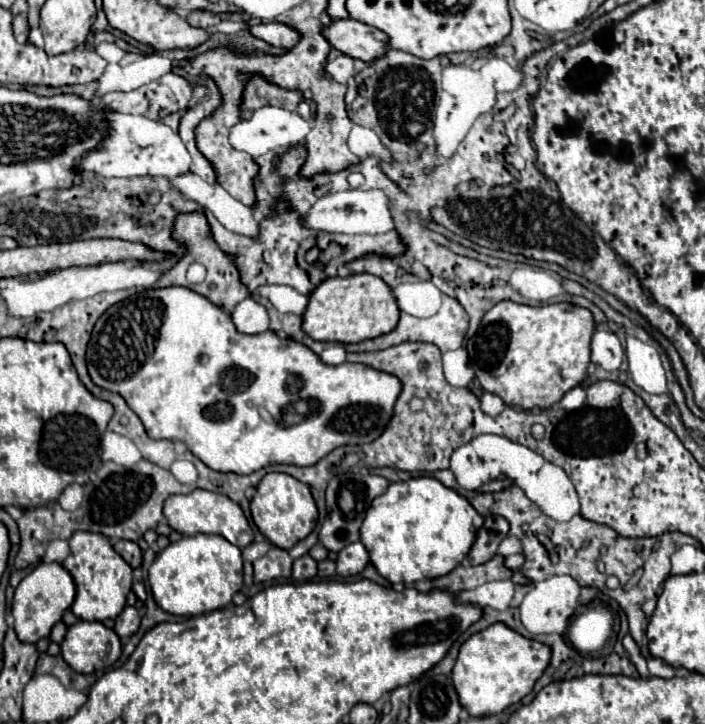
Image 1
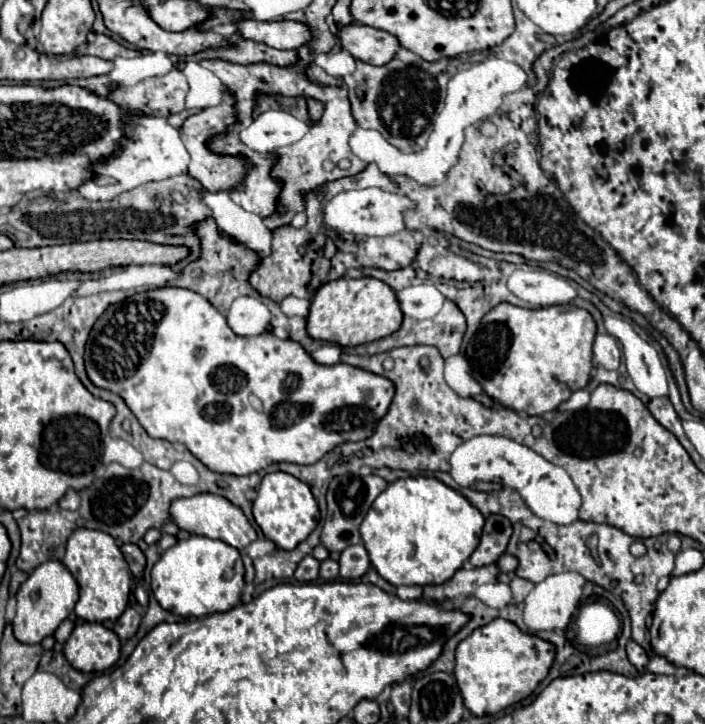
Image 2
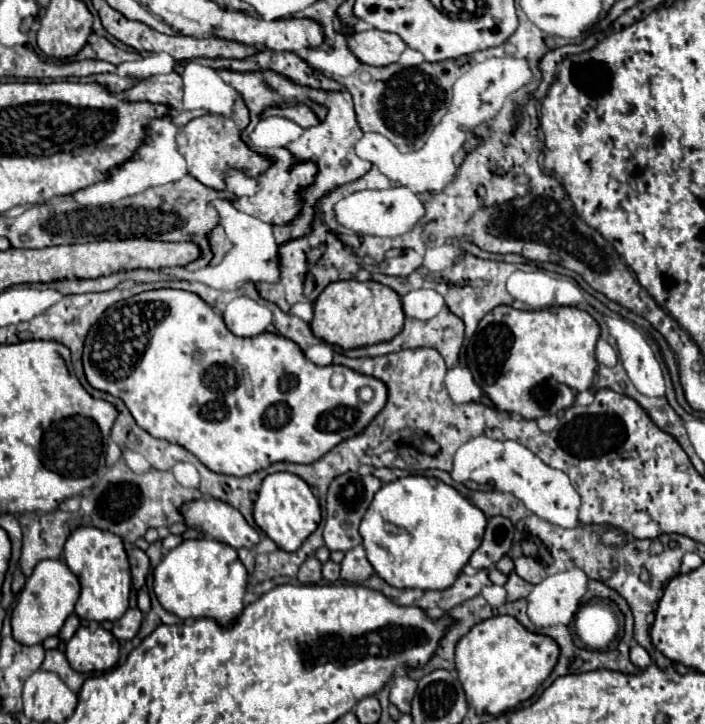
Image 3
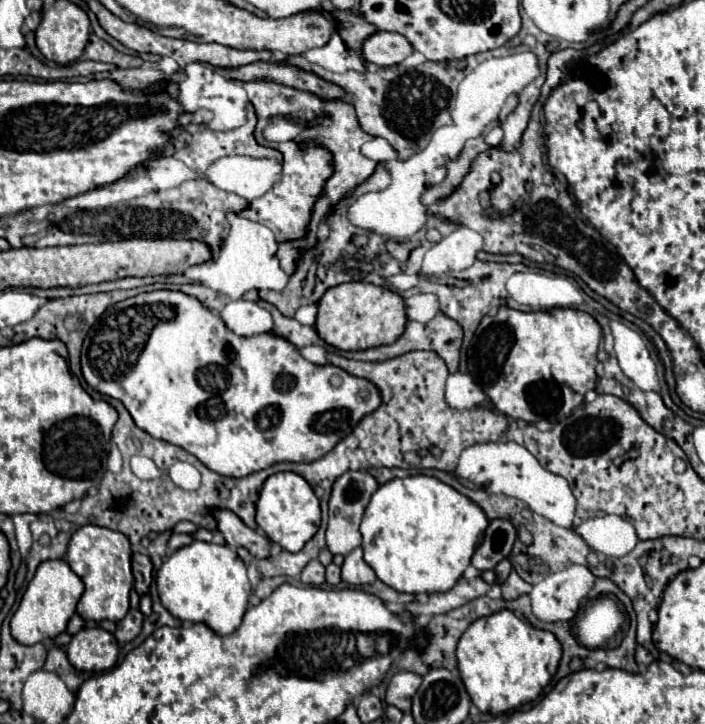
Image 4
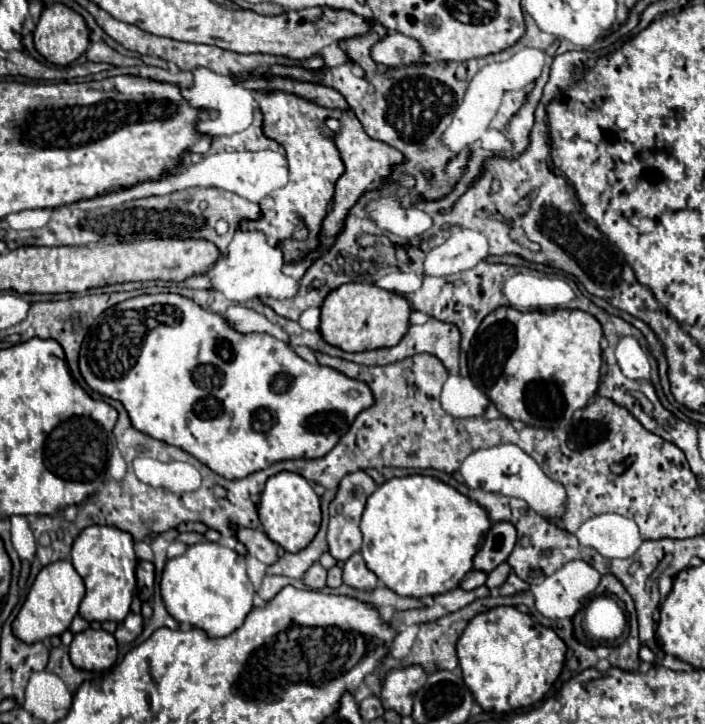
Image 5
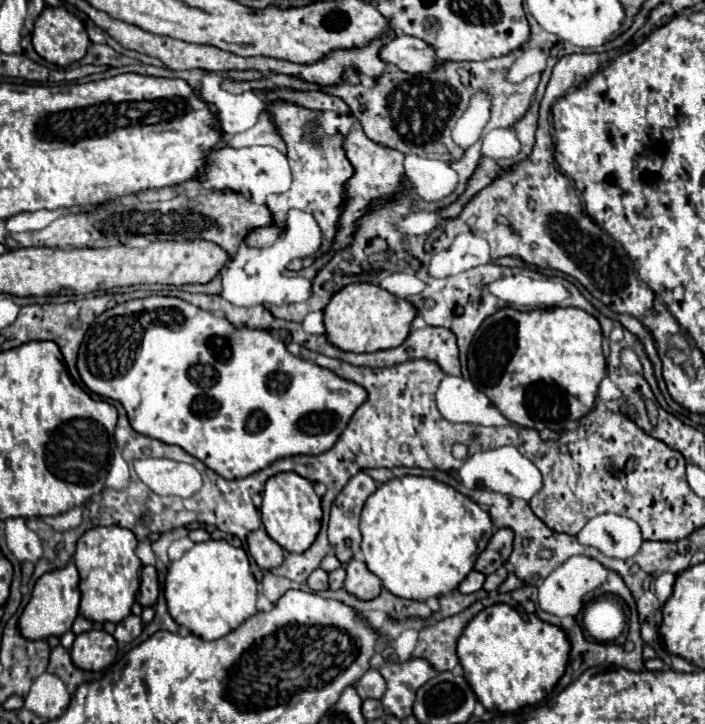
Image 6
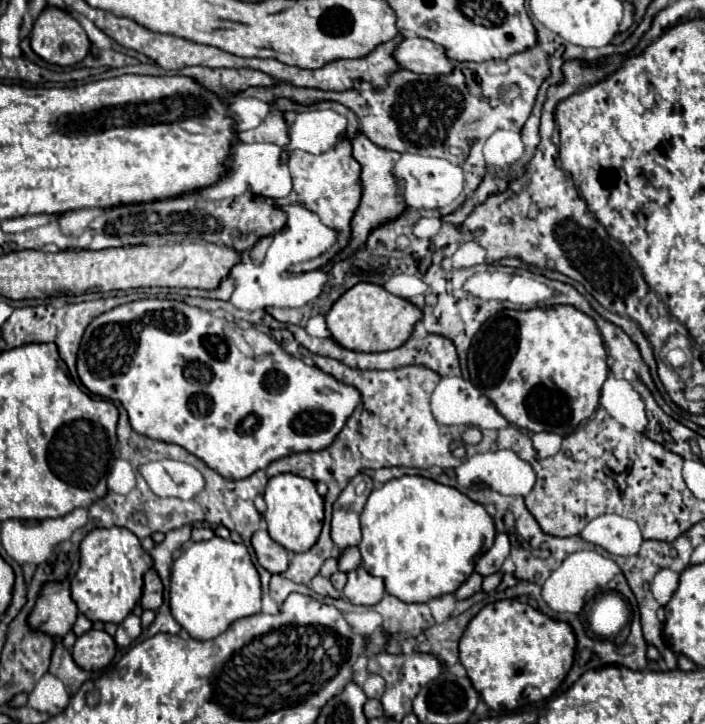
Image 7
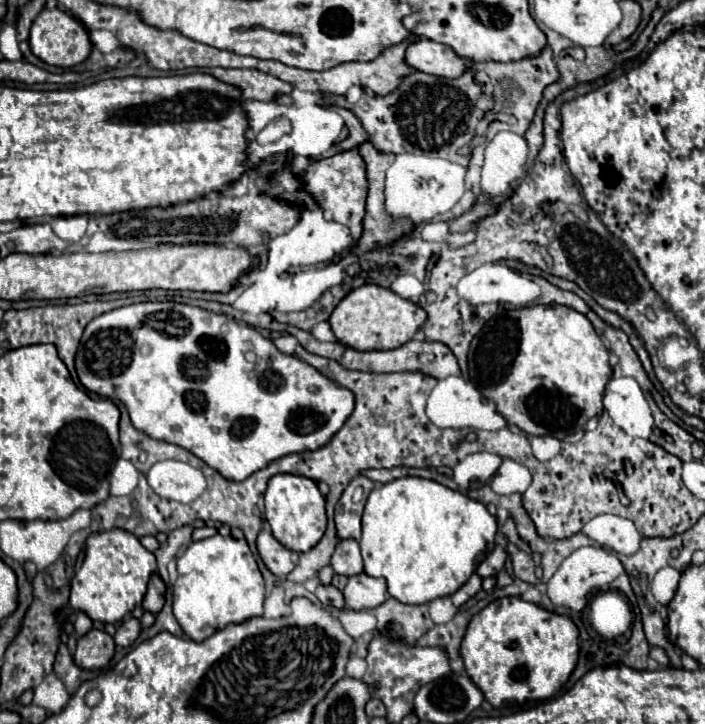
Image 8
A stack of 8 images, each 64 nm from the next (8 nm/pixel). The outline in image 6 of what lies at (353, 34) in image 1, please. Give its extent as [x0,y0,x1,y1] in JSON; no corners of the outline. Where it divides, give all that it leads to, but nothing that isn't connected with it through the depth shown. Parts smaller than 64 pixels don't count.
[380,34,442,74]

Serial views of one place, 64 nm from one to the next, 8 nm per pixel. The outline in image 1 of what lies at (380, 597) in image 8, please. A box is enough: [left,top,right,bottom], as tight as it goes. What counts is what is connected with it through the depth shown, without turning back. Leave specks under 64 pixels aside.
[338,542,370,578]

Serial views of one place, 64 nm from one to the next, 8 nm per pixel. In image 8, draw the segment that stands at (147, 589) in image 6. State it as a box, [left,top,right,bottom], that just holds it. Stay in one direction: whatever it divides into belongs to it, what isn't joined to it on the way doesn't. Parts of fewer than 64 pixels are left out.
[142,574,166,614]

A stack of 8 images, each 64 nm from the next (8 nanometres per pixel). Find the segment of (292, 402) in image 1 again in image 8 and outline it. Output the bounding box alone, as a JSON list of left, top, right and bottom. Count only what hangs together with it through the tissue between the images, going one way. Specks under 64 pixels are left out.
[76,302,354,480]

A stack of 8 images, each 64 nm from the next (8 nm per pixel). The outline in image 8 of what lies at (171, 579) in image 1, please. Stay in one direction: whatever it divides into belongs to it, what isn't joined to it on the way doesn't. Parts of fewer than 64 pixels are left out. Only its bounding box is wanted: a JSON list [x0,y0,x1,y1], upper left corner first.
[172,534,264,642]

